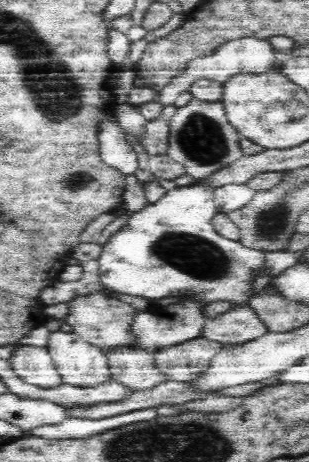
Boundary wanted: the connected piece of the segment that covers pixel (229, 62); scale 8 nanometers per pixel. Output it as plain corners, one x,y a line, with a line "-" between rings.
244,37
234,40
227,40
217,46
212,52
203,54
188,60
184,64
184,68
174,74
170,78
168,84
164,84
159,90
158,102
161,102
164,106
174,105
174,102
180,94
188,91
190,84
194,80
200,78
210,79
219,83
222,83
228,76
234,76
236,72
248,71
248,72
262,72
266,68
271,68
277,65
274,58
275,49
270,45
267,39
259,39
256,37

